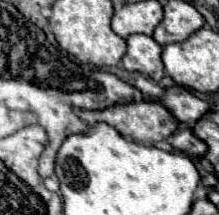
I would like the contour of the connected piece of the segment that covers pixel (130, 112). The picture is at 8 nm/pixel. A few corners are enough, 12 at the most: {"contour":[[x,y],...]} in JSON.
{"contour":[[162,103],[104,111],[76,109],[90,127],[110,123],[122,137],[154,145],[178,129]]}

